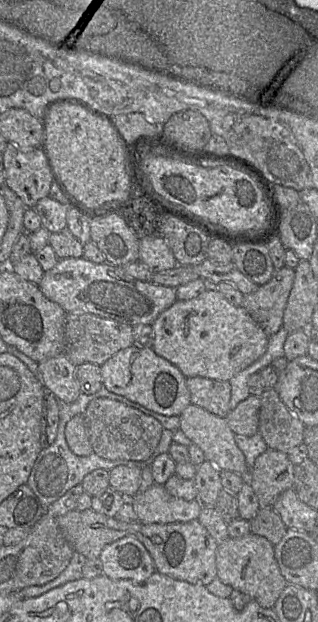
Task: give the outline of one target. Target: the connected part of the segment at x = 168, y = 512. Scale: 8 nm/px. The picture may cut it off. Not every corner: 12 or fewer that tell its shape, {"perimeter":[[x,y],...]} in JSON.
{"perimeter":[[153,484],[130,500],[144,524],[197,520],[199,500]]}

